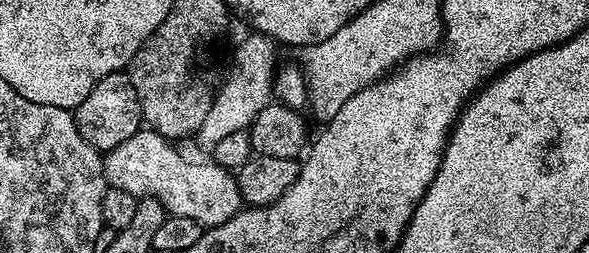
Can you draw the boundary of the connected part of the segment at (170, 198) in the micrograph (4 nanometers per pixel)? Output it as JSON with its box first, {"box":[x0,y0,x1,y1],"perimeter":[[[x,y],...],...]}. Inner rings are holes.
{"box":[103,130,242,228],"perimeter":[[[141,130],[122,146],[103,153],[104,178],[107,187],[126,190],[137,198],[159,201],[165,213],[178,218],[194,218],[200,227],[217,228],[242,211],[242,201],[235,175],[218,163],[195,164],[179,152],[173,141],[151,130]]]}

